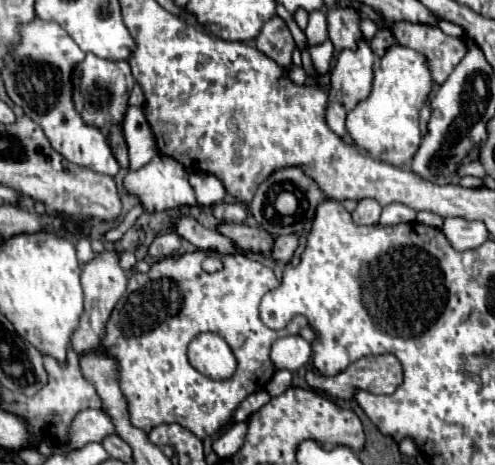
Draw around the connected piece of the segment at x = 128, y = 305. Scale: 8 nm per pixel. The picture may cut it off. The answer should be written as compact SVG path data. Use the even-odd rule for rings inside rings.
M191 252L181 254L177 258L163 258L155 264L151 264L149 272L145 274L133 274L129 278L127 290L121 296L119 304L115 306L109 322L107 322L107 336L105 346L107 350L119 360L119 382L121 390L129 402L129 414L133 426L149 432L155 426L161 424L181 424L189 432L193 432L199 440L205 440L213 436L219 428L223 428L229 418L233 416L235 408L243 398L247 398L253 392L259 392L267 386L271 376L275 374L275 364L271 362L271 346L277 338L299 334L301 328L305 328L309 322L305 316L295 316L283 330L271 330L267 328L259 318L259 304L261 298L279 286L279 280L267 264L259 260L251 260L245 254L235 256L223 256L223 268L217 272L205 272L201 268L203 258L213 256L211 252ZM199 332L215 332L227 340L231 346L235 358L237 358L237 372L229 380L221 380L217 384L215 380L205 378L199 374L189 362L187 362L187 344L199 334Z

